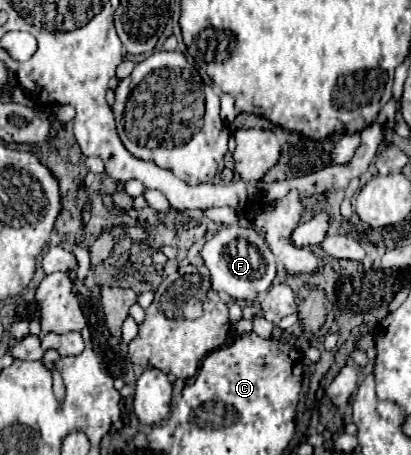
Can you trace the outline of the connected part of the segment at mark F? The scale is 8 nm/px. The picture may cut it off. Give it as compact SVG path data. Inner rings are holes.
M232 225L222 227L214 237L210 237L202 251L202 261L210 269L212 289L228 293L232 299L252 301L258 293L270 289L276 277L276 261L268 247L268 243L260 237L260 233L250 225Z

